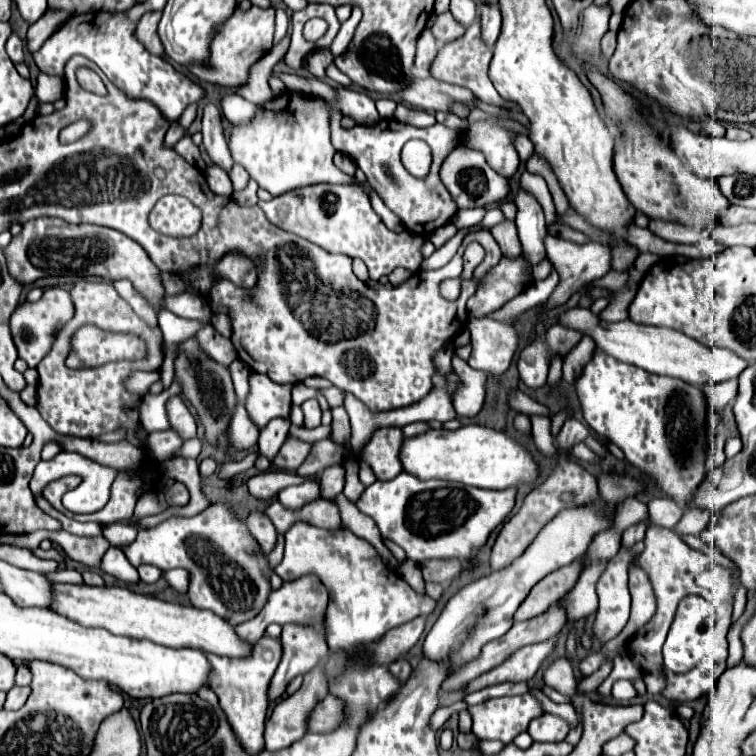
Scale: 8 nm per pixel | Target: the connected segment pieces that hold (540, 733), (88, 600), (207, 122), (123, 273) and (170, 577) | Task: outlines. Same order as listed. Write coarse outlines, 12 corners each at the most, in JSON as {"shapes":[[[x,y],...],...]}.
{"shapes":[[[555,714],[529,722],[535,742],[561,742],[569,722]],[[57,584],[85,626],[169,648],[247,658],[217,614],[119,586]],[[207,102],[203,146],[217,166],[231,170],[219,106]],[[37,218],[5,248],[13,278],[127,278],[161,308],[157,266],[129,236]],[[169,570],[163,574],[175,592],[187,590],[185,570]]]}

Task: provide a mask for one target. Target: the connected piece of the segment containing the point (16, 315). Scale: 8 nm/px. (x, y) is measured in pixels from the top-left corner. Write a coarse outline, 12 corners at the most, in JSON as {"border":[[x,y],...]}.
{"border":[[47,288],[11,314],[19,356],[35,368],[73,318],[69,294]]}

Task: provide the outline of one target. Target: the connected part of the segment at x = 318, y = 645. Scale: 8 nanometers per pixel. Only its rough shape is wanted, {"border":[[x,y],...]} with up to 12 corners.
{"border":[[287,624],[283,658],[269,686],[279,698],[295,676],[329,656],[323,628]]}

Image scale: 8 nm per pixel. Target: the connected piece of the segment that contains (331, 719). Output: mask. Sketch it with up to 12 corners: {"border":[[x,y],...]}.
{"border":[[325,696],[309,714],[307,732],[329,732],[337,700]]}

